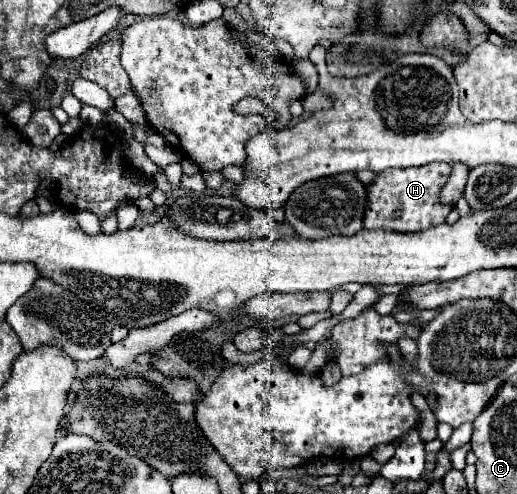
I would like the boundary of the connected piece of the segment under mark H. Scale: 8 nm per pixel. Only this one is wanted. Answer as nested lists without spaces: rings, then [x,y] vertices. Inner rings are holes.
[[[433,162],[417,168],[403,170],[385,170],[375,174],[373,182],[365,184],[367,206],[363,216],[365,228],[393,228],[397,232],[417,232],[431,228],[435,224],[443,224],[453,210],[451,204],[443,204],[439,194],[447,184],[451,174],[451,164]],[[393,210],[403,210],[401,218],[393,218]]]

